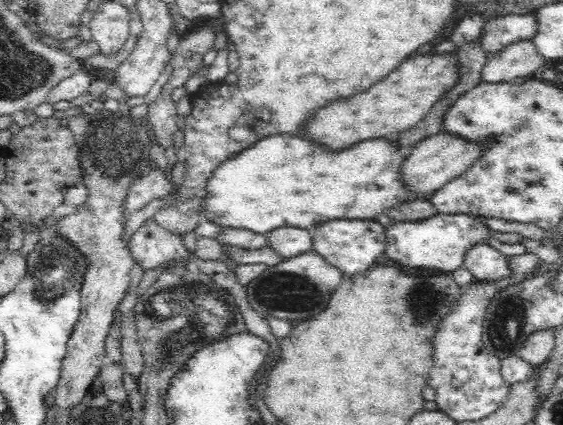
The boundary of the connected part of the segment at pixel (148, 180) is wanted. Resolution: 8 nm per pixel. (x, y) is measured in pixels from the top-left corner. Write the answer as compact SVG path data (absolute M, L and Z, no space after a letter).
M150 169L145 175L139 176L127 193L125 217L142 207L149 205L153 199L163 199L172 192L174 184L169 175L161 169Z

